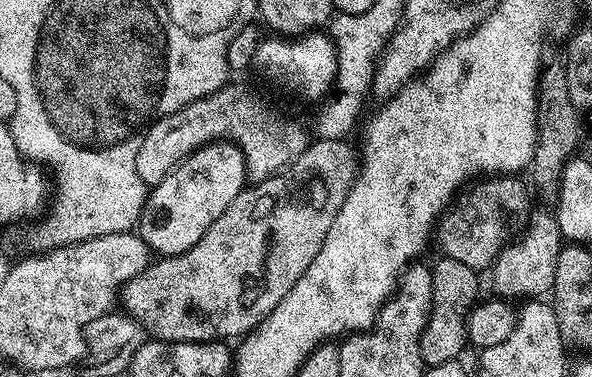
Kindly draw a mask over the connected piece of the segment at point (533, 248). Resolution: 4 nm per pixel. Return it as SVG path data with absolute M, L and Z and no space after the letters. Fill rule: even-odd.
M535 210L521 237L501 251L494 266L489 268L490 287L494 290L491 292L507 301L530 301L535 297L545 296L542 294L545 291L547 294L553 288L556 265L563 246L564 240L557 214L550 212L549 215L546 211Z

